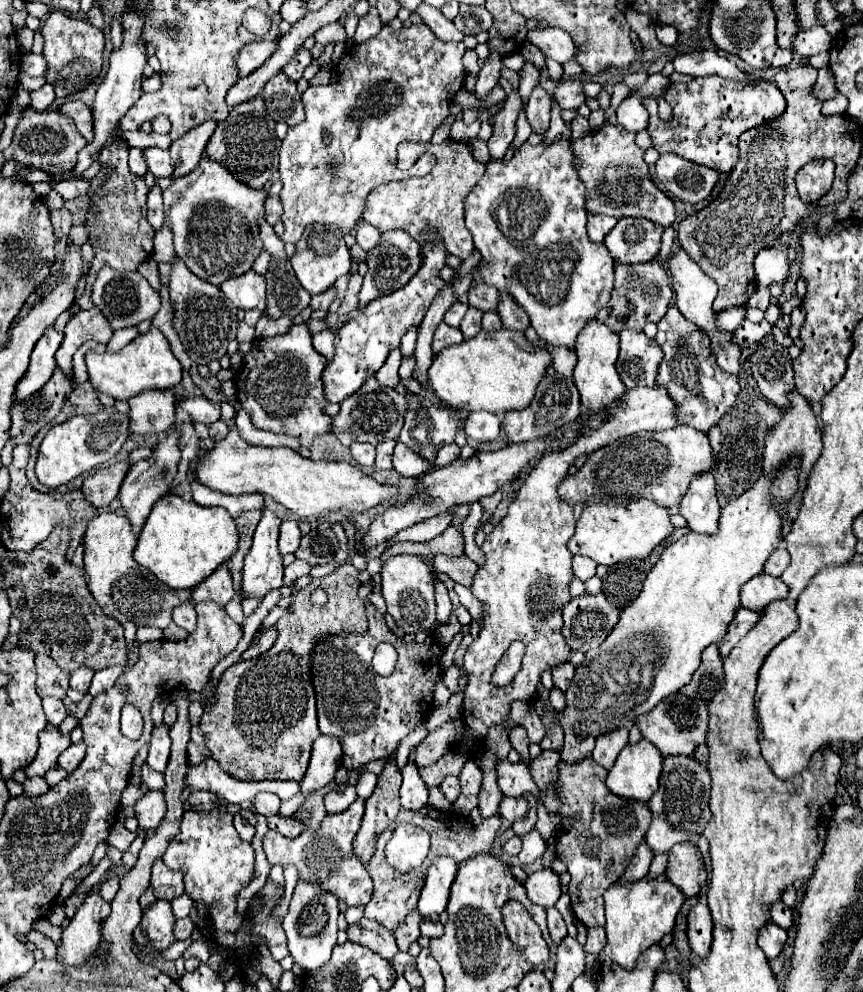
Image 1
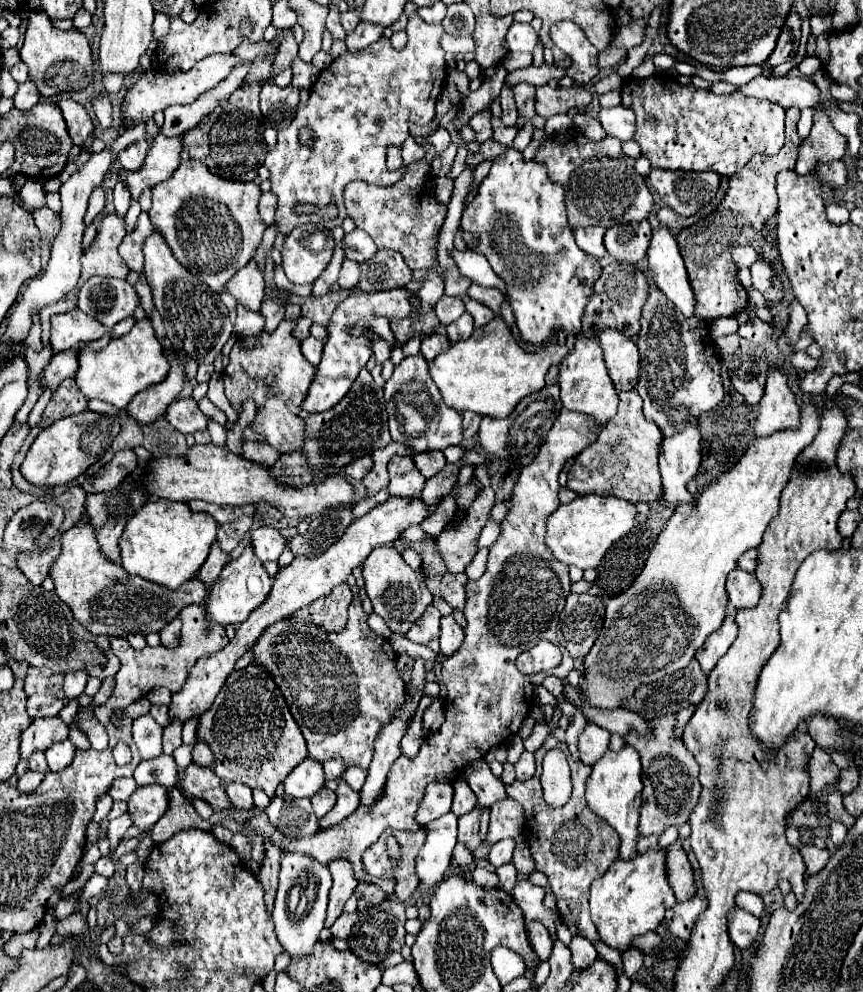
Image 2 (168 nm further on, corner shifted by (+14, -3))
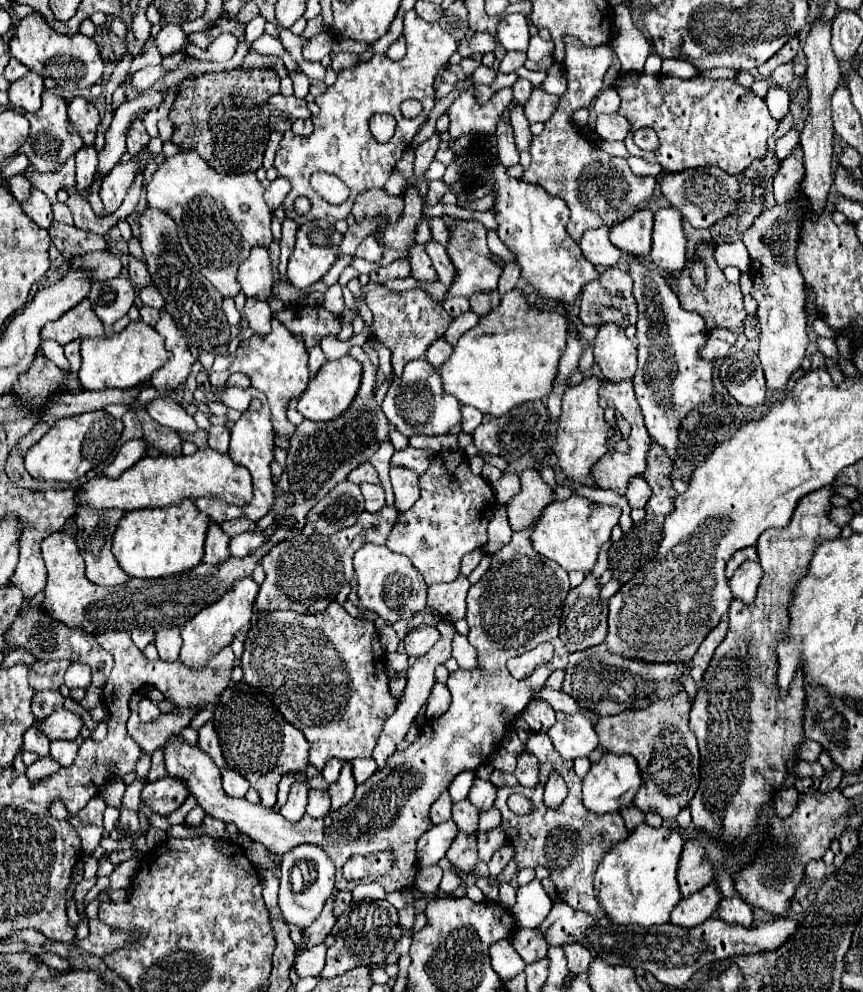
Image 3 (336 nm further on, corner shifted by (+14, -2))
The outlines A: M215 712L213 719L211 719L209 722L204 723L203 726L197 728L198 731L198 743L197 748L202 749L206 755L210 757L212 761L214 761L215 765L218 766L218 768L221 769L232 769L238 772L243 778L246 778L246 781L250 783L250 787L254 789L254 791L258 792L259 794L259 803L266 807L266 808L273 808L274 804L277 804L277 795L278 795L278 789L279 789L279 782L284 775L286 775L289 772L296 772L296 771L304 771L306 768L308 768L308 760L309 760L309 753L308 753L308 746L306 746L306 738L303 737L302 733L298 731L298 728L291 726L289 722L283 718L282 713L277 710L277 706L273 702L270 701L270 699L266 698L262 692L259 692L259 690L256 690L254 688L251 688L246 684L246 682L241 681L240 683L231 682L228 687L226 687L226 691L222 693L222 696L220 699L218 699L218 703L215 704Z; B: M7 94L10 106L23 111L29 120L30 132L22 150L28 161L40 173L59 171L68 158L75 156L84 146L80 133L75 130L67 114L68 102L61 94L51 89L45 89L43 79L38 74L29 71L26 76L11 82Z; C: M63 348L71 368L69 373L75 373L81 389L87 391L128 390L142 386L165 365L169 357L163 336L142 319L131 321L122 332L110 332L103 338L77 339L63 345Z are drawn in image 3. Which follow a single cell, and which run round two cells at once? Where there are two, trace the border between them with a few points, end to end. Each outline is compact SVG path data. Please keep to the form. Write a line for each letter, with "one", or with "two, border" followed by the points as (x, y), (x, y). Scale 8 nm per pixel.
A: two, border (213, 719), (213, 727), (227, 767)
B: two, border (45, 89), (40, 94), (40, 106), (38, 109), (33, 112), (24, 113)
C: two, border (81, 339), (79, 345), (80, 366), (79, 370), (75, 373)

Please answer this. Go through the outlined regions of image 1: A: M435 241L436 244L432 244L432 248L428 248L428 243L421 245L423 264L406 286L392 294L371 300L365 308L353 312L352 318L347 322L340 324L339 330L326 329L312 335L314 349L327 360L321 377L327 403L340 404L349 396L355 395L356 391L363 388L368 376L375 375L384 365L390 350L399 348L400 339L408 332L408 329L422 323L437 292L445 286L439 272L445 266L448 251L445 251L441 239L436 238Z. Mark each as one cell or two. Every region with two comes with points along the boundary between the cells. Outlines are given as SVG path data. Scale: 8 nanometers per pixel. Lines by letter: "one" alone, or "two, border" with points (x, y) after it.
A: two, border (335, 331), (333, 339), (334, 352), (331, 359), (327, 361)

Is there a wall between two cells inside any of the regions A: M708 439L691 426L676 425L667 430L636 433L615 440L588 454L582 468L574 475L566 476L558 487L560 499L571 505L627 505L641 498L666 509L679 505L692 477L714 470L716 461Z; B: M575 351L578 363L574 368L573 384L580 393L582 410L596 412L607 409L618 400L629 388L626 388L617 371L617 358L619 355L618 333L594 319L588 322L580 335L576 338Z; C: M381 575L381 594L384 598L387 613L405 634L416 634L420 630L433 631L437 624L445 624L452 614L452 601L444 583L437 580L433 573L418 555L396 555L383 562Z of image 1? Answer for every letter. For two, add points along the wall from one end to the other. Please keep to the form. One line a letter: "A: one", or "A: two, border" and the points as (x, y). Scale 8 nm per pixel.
A: one
B: one
C: two, border (437, 580), (434, 583), (434, 611), (437, 623)

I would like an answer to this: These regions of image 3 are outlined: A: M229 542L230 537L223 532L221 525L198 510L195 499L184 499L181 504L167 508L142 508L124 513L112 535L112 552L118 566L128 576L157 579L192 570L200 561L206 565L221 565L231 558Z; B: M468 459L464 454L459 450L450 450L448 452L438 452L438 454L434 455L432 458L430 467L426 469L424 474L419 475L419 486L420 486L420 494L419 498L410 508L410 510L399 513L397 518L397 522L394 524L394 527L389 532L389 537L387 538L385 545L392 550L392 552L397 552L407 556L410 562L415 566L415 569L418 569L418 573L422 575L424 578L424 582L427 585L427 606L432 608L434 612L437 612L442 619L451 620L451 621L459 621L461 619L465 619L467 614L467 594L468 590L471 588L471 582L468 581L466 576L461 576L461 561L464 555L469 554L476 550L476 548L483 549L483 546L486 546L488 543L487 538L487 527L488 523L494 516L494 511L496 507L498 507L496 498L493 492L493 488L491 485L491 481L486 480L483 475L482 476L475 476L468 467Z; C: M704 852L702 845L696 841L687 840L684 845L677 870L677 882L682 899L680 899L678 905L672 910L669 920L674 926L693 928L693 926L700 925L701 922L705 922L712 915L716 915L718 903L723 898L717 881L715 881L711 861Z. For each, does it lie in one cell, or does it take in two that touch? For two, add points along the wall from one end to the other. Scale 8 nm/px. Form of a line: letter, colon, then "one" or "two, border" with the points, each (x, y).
A: two, border (211, 521), (205, 531), (201, 560)
B: two, border (460, 576), (458, 575), (448, 582), (433, 583), (427, 586)
C: two, border (714, 881), (712, 880), (690, 895), (682, 897)

